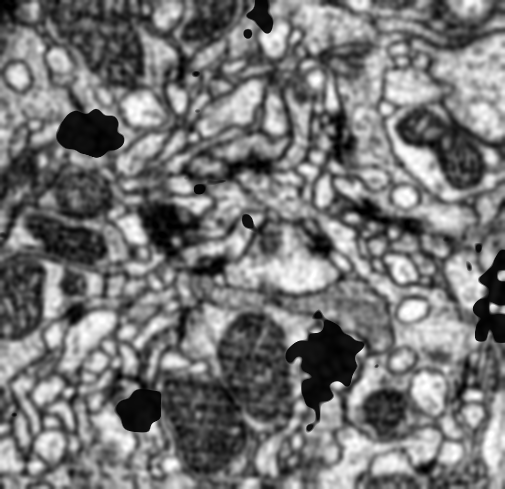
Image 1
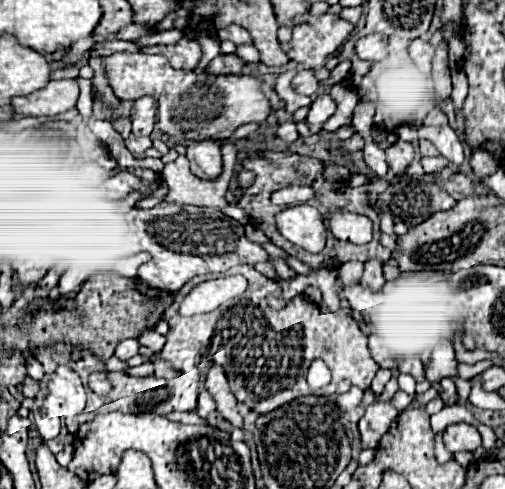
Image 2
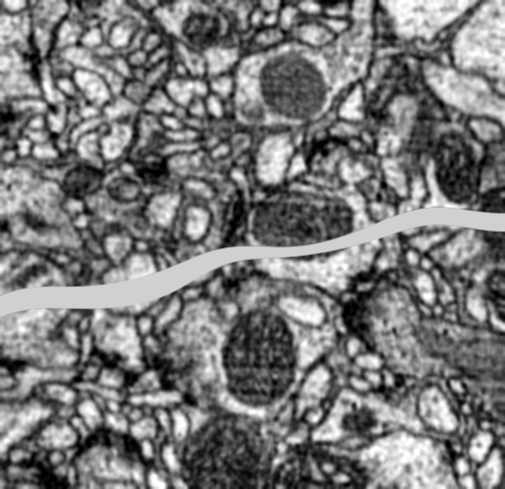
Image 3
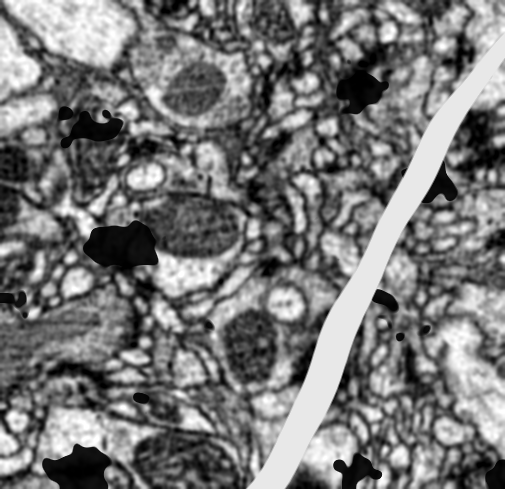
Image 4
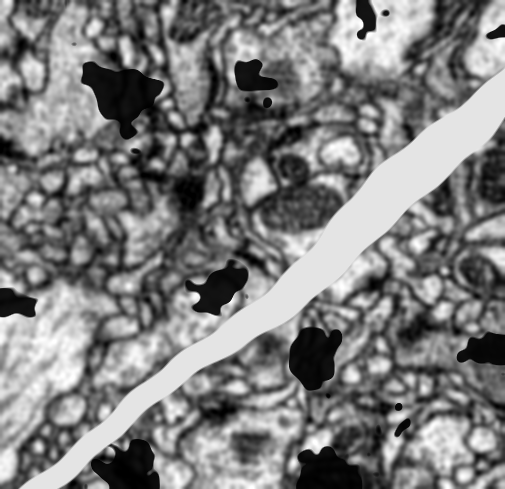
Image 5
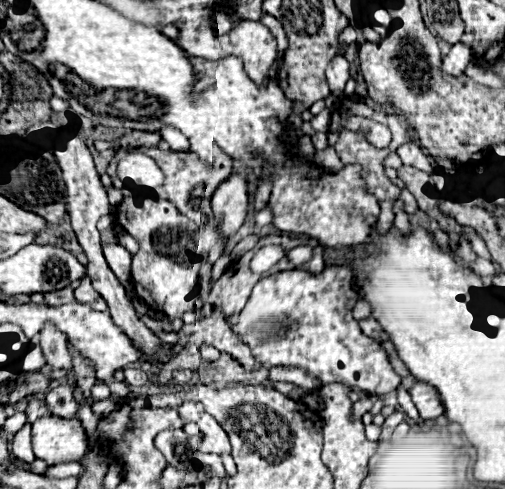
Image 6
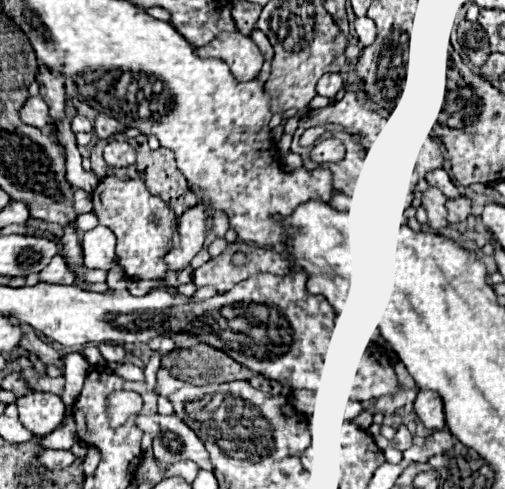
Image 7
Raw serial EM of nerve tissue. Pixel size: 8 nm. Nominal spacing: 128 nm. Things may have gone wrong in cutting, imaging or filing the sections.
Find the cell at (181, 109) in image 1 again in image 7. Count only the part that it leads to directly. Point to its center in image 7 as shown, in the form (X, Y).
(329, 85)

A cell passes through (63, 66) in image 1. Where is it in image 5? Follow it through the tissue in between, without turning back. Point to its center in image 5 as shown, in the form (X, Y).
(94, 27)

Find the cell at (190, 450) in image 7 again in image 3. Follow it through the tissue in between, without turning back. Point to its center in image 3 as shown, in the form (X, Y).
(351, 413)

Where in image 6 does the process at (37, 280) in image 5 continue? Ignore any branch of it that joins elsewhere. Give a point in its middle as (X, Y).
(483, 267)

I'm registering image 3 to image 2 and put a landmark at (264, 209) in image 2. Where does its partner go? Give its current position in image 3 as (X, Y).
(225, 202)

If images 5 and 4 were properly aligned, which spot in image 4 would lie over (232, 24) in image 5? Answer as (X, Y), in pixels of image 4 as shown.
(243, 33)

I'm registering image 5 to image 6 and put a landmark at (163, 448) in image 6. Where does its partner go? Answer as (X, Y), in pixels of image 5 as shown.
(353, 449)

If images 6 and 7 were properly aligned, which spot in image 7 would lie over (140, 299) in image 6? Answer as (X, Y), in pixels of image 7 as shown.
(115, 268)

